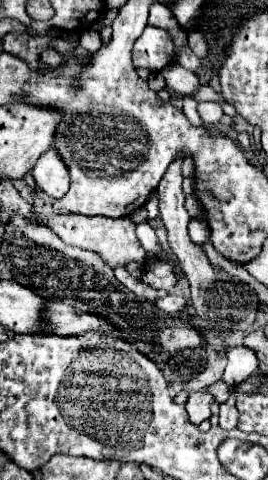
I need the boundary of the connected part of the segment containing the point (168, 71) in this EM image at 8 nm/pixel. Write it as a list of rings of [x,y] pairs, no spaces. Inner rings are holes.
[[[171,63],[161,69],[161,75],[167,81],[167,89],[179,95],[191,95],[199,87],[199,79],[193,71],[181,67],[179,63]]]

